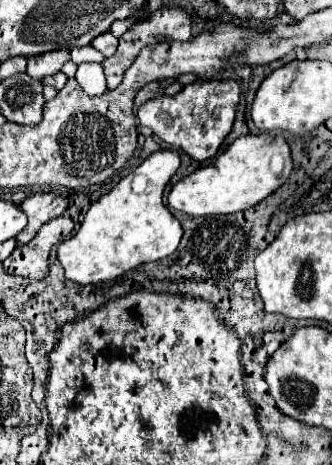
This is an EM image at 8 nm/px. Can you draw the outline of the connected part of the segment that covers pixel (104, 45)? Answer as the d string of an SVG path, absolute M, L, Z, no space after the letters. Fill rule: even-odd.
M107 31L107 33L101 33L101 37L93 39L91 45L93 45L97 51L101 51L105 57L109 57L109 55L113 55L115 49L117 49L117 37L113 37L113 35Z

